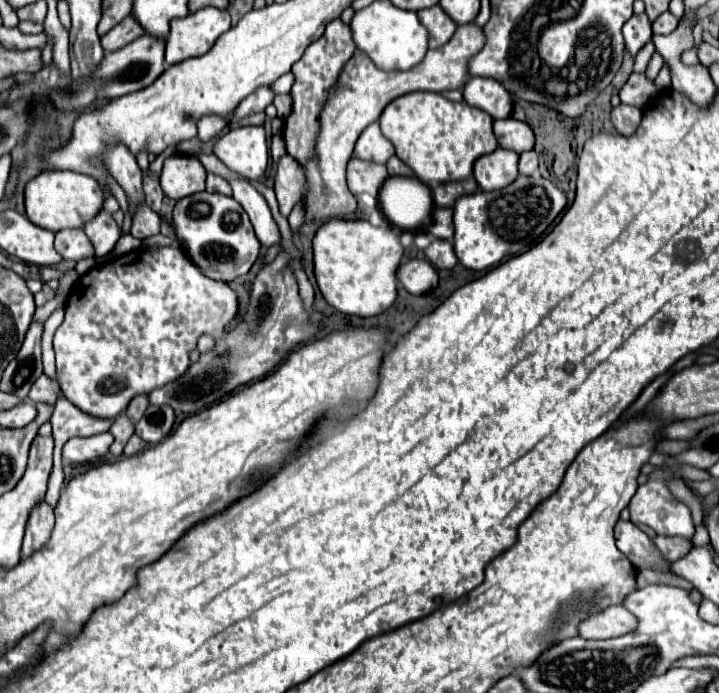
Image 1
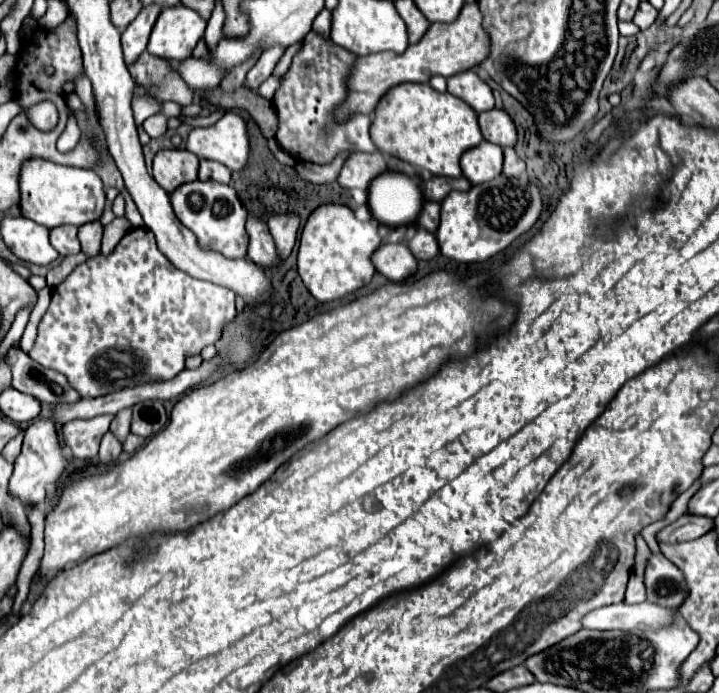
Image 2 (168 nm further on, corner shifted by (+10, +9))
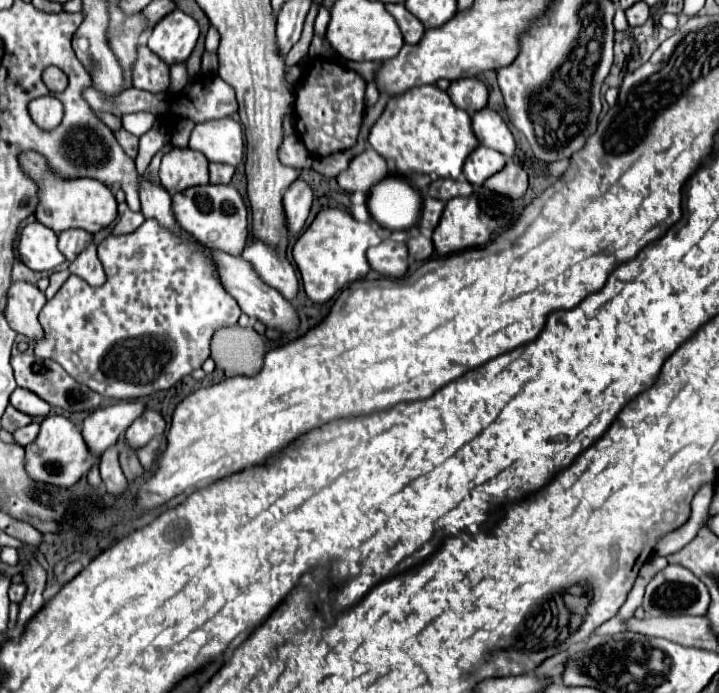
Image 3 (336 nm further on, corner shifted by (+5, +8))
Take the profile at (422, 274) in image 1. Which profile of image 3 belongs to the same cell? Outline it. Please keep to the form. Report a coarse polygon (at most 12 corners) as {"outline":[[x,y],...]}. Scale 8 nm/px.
{"outline":[[384,240],[368,250],[370,266],[382,276],[408,272],[404,242]]}

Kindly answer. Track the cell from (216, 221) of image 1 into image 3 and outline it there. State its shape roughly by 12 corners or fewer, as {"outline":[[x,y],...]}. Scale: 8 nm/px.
{"outline":[[232,184],[172,196],[180,228],[242,254],[248,210]]}

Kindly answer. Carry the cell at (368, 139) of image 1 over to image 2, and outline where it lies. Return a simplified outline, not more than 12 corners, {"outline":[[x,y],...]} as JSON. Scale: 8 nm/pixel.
{"outline":[[307,33],[273,97],[277,141],[331,163],[377,147],[369,117],[335,119],[357,57]]}

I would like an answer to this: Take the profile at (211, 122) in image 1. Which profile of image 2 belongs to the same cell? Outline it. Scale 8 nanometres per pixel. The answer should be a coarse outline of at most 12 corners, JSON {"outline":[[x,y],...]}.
{"outline":[[145,53],[127,69],[137,85],[179,105],[193,91],[169,61]]}

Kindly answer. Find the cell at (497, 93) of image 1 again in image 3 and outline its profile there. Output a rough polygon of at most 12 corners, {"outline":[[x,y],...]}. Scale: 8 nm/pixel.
{"outline":[[458,78],[448,94],[458,108],[474,114],[488,104],[488,86]]}

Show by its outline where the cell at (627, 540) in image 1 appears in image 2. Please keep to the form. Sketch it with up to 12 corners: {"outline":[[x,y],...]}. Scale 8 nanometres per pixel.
{"outline":[[661,553],[645,569],[647,601],[681,607],[683,573]]}

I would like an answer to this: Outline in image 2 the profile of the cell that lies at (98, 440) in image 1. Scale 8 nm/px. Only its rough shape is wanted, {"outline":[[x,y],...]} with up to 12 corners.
{"outline":[[113,415],[63,425],[75,459],[95,459]]}

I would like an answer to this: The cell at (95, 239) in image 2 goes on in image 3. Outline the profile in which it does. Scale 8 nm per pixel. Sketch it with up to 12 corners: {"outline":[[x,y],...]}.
{"outline":[[92,240],[70,264],[70,272],[90,286],[100,286],[102,264]]}

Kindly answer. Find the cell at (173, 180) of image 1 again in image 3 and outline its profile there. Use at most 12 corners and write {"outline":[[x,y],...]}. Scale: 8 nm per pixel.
{"outline":[[172,148],[160,164],[170,192],[208,184],[208,160]]}

